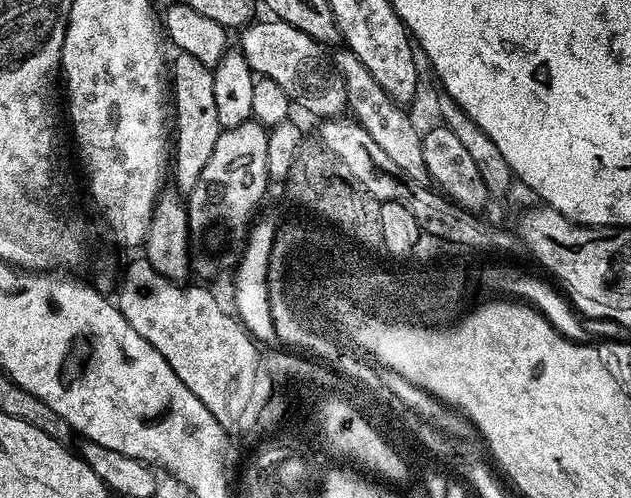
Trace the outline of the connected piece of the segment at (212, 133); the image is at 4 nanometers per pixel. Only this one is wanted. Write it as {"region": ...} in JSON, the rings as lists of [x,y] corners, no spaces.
{"region":[[[184,51],[174,57],[175,64],[169,67],[169,91],[173,96],[173,187],[180,193],[189,193],[193,185],[197,185],[201,169],[205,169],[209,156],[217,146],[221,128],[217,121],[217,96],[213,94],[212,68],[201,65],[197,57],[189,57],[189,53]]]}

